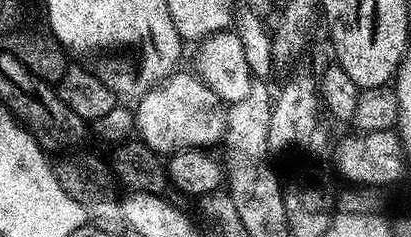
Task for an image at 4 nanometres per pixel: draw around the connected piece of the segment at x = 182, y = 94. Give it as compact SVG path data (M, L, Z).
M184 70L178 71L169 77L168 80L152 88L150 92L140 97L135 104L135 132L140 143L149 147L154 154L172 154L175 152L186 152L188 148L198 150L212 149L212 144L220 145L225 135L225 113L226 105L213 93L212 88L208 88L201 81L200 76L190 74L188 76Z

